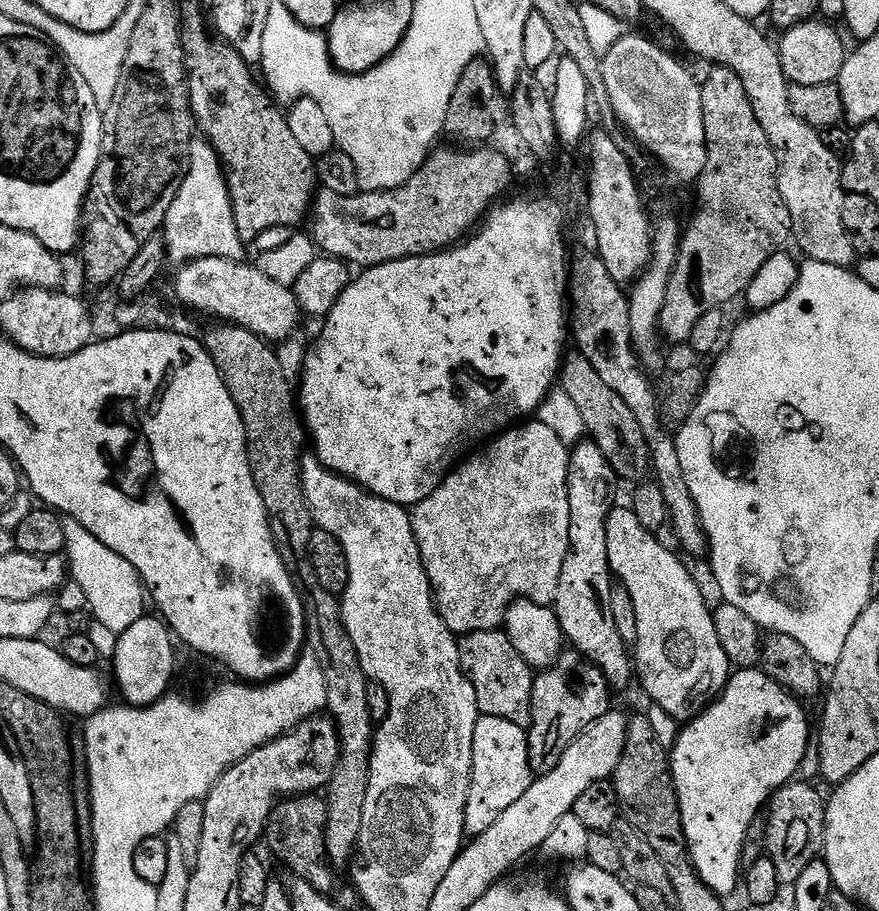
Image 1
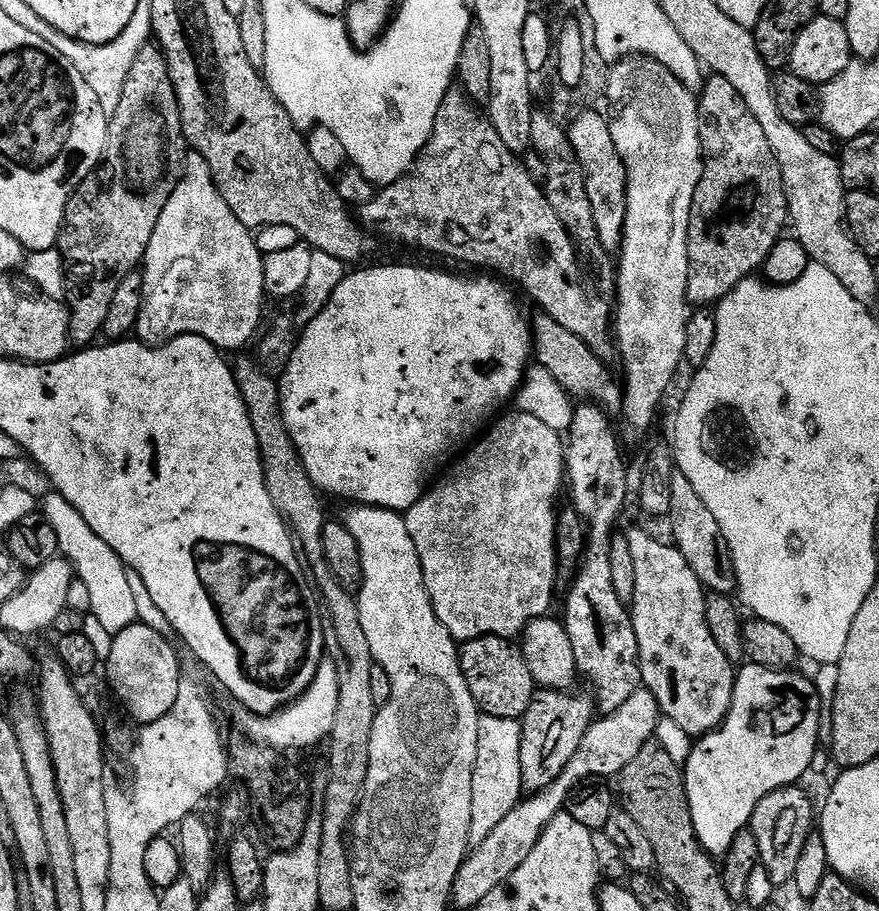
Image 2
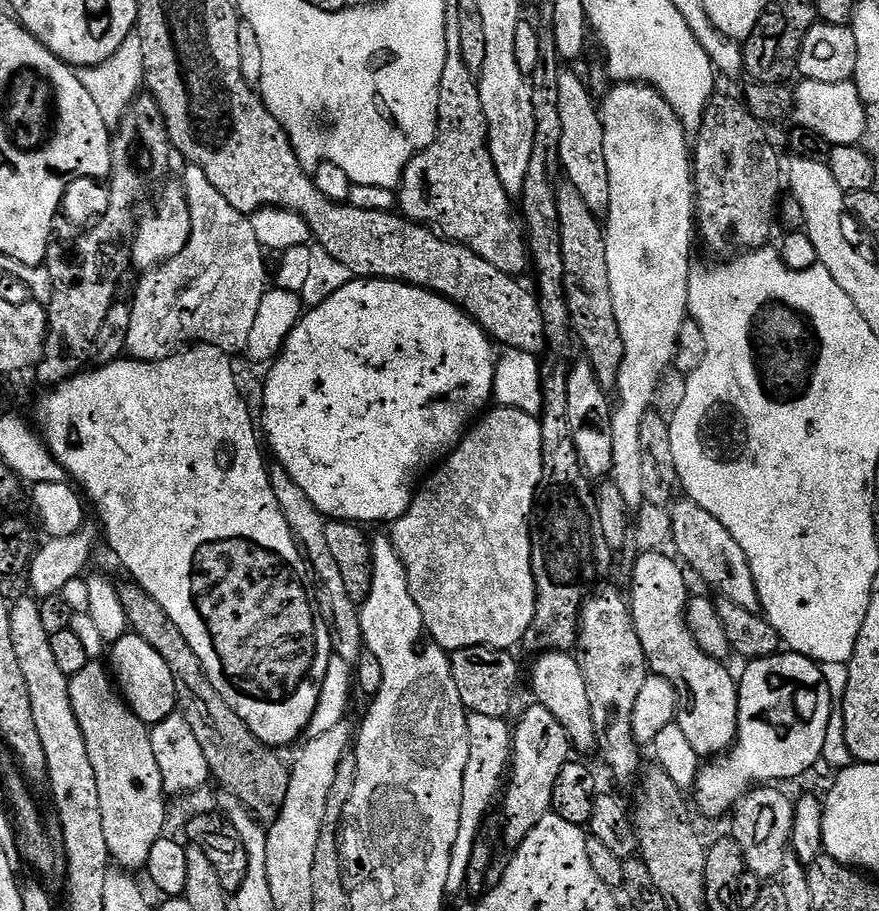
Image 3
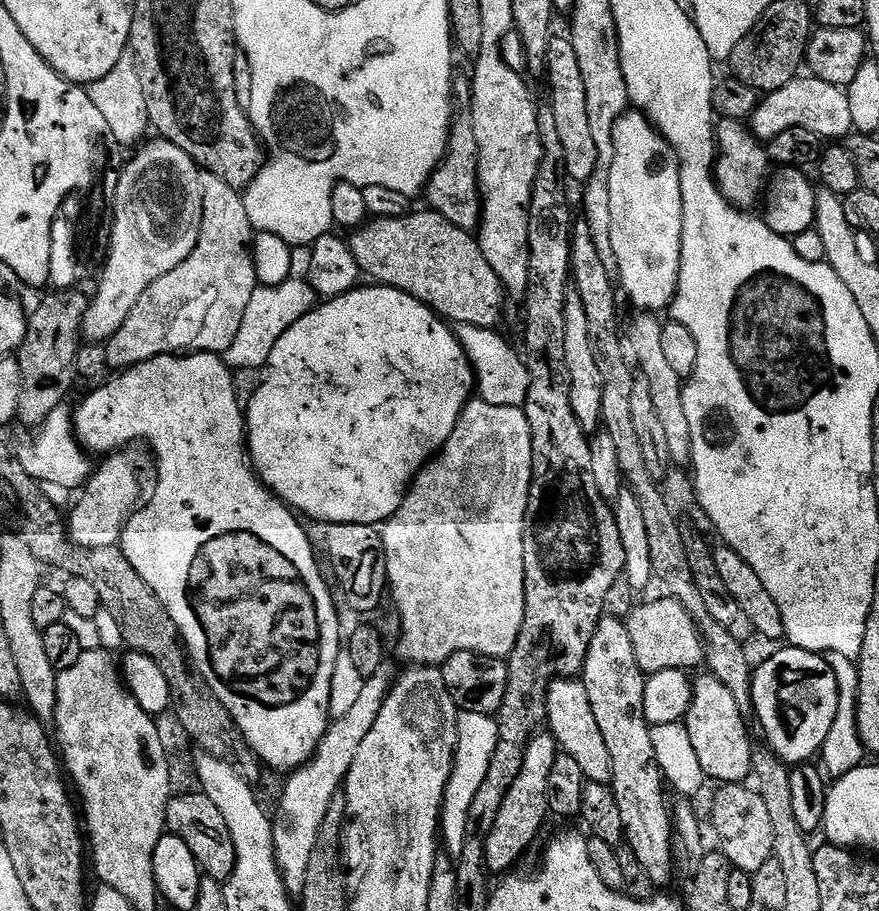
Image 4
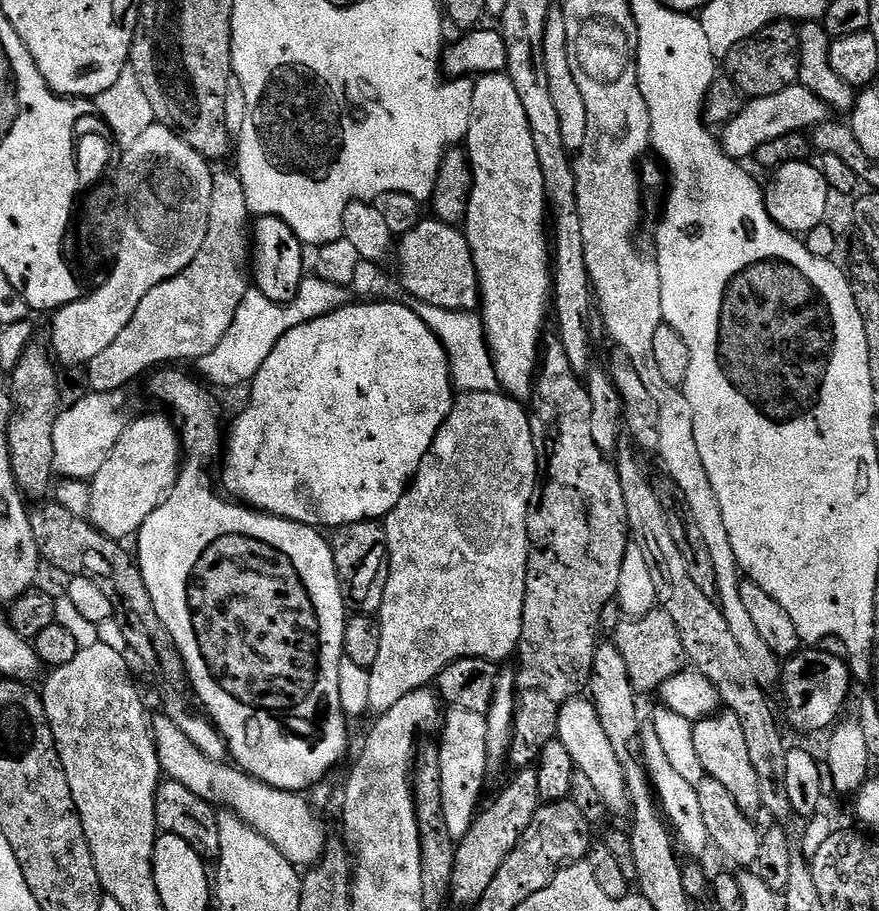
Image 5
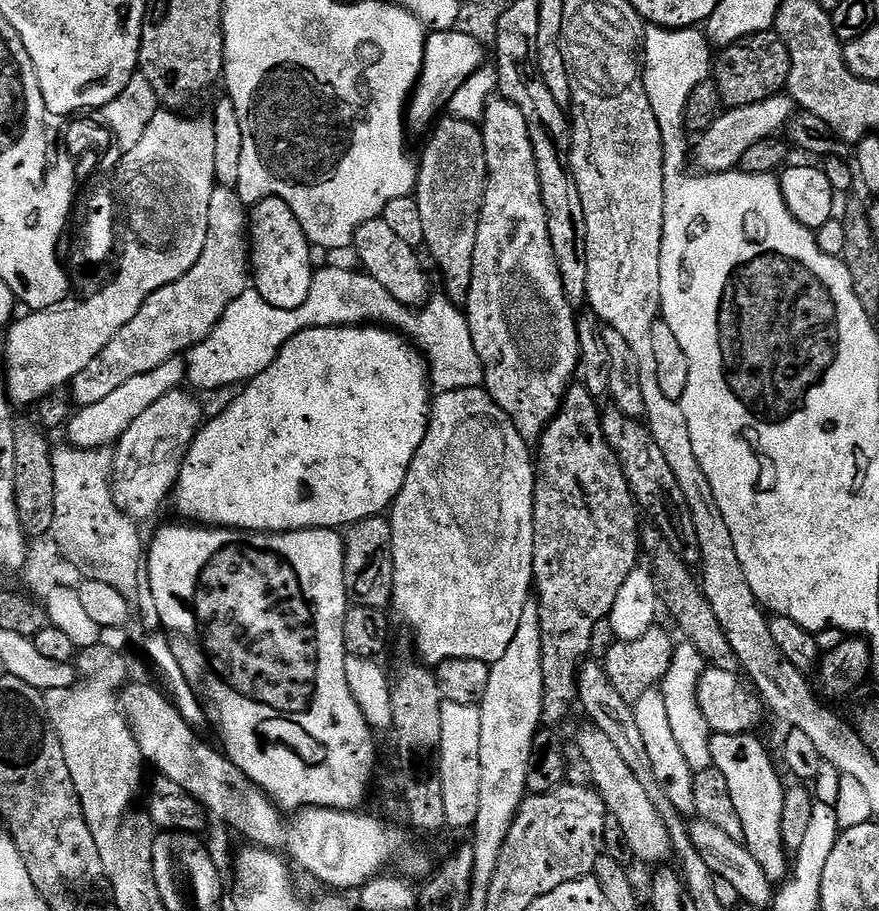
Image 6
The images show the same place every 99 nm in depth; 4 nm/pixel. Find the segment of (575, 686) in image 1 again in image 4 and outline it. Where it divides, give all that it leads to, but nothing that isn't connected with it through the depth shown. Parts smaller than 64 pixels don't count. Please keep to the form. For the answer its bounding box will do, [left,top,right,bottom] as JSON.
[486,730,557,873]

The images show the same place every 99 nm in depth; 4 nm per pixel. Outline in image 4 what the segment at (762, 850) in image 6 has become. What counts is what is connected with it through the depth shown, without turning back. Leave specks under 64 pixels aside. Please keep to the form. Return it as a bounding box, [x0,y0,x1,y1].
[682,675,754,784]

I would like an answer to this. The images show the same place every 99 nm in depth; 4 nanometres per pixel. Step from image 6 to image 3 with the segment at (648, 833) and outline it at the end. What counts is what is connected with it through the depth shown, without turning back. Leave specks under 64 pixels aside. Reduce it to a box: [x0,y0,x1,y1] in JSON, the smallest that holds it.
[532,652,598,752]

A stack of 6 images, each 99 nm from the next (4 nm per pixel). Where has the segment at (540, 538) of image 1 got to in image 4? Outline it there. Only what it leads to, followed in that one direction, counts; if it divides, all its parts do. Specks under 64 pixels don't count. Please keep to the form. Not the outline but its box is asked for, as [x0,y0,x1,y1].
[380,399,533,666]

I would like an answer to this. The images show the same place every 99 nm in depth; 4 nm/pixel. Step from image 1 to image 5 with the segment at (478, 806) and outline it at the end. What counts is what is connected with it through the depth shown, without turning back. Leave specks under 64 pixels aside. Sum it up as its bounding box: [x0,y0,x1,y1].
[439,708,490,841]

